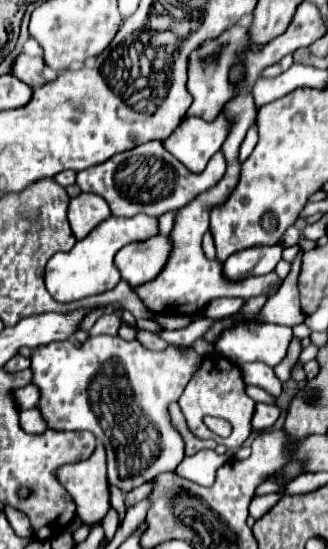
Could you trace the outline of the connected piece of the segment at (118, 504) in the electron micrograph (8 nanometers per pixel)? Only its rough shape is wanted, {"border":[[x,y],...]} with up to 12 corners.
{"border":[[109,487],[111,506],[119,513],[121,523],[126,515],[125,494]]}

